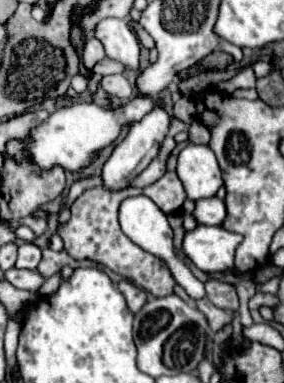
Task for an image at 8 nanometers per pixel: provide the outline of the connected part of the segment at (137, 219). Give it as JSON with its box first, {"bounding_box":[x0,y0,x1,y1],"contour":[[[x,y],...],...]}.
{"bounding_box":[119,196,205,300],"contour":[[[135,196],[135,198],[123,200],[123,204],[121,204],[121,208],[119,208],[119,224],[121,224],[121,230],[125,232],[125,236],[127,236],[129,240],[133,240],[139,248],[143,248],[143,250],[151,252],[153,256],[157,256],[157,258],[161,258],[161,260],[167,262],[167,266],[169,266],[169,270],[173,272],[177,284],[183,286],[185,292],[187,292],[193,300],[199,300],[199,298],[205,296],[205,286],[203,286],[203,282],[199,282],[199,280],[191,274],[191,270],[177,258],[175,248],[173,248],[173,230],[171,230],[169,222],[167,222],[167,216],[161,212],[161,208],[157,208],[157,204],[155,204],[151,198],[147,198],[147,196]]]}

